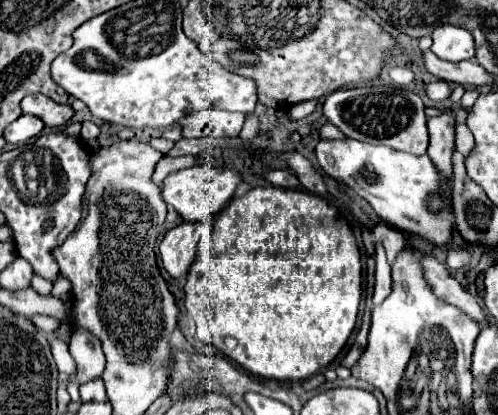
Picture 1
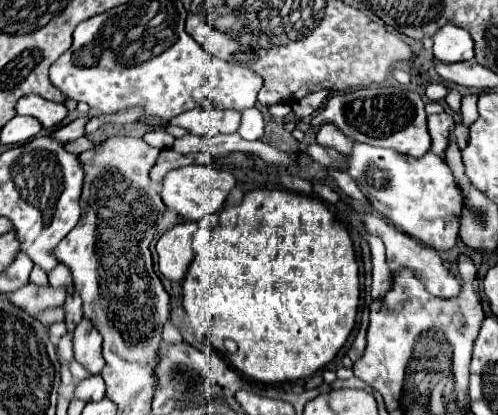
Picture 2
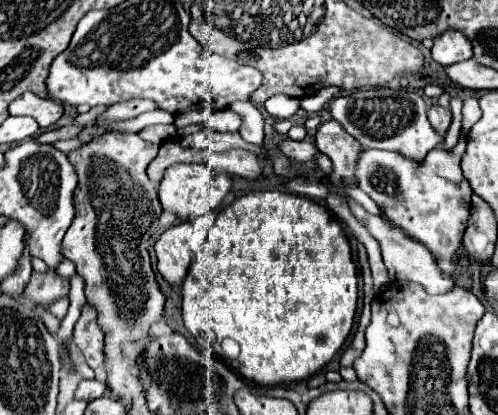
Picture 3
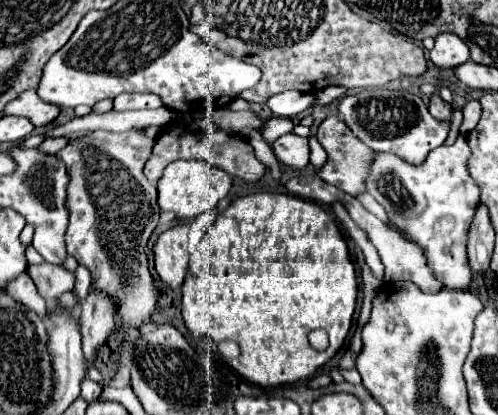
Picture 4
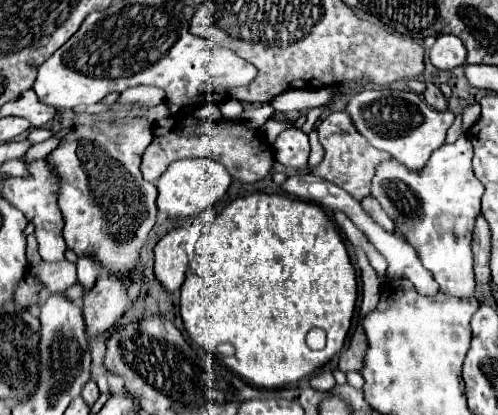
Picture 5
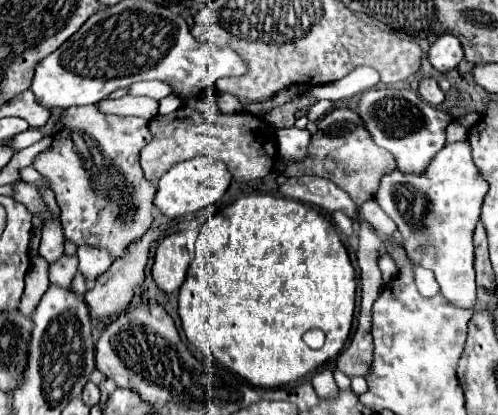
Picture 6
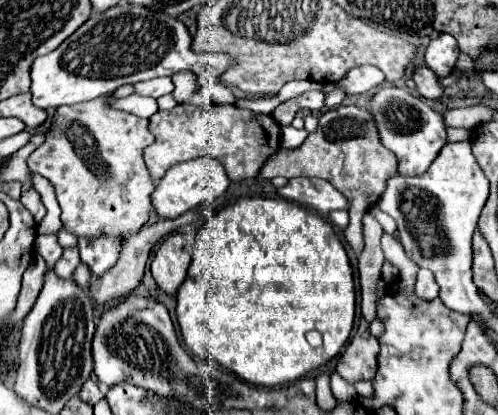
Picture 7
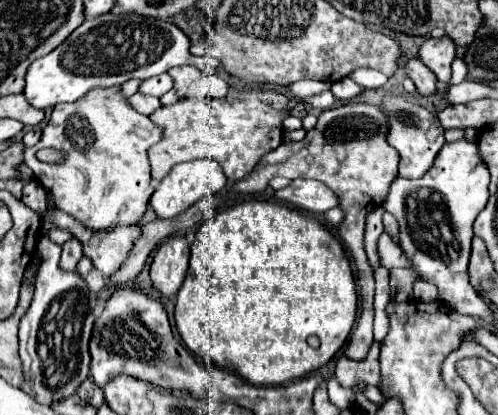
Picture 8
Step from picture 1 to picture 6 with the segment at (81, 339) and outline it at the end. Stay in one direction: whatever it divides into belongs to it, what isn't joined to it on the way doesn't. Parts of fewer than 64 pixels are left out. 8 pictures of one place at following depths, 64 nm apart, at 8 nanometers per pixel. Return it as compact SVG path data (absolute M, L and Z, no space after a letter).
M174 222L164 224L160 230L148 230L136 244L132 244L128 248L128 252L126 252L124 258L116 260L108 268L108 272L104 272L102 276L98 276L94 288L90 292L86 292L86 296L84 296L84 302L88 304L88 312L92 316L92 324L94 326L98 326L100 322L110 322L110 320L118 318L128 308L128 304L132 302L132 296L134 296L134 288L144 282L144 268L146 268L146 262L148 262L150 244L162 234L162 230L168 230L172 226L174 226Z

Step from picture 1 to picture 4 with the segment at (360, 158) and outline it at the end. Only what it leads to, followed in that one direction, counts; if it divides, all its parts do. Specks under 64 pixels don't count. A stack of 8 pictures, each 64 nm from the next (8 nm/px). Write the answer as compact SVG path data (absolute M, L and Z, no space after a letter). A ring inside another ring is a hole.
M284 134L280 136L274 144L272 150L276 154L276 158L292 168L304 168L308 164L308 156L310 156L310 148L308 148L308 138L300 138L296 134ZM458 136L452 146L434 148L418 166L400 160L396 154L374 152L370 176L366 178L366 192L384 206L388 220L420 244L426 258L430 258L434 274L444 280L444 286L458 290L466 290L472 278L466 238L480 200L480 188L472 184L468 174L468 156L470 148L464 136Z

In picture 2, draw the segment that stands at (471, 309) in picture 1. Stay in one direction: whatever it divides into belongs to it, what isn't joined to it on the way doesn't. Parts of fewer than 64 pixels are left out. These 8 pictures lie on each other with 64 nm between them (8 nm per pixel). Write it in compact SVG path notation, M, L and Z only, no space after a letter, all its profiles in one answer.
M364 214L364 222L366 222L366 226L368 226L368 230L370 230L372 236L382 238L382 242L384 242L384 246L386 246L386 260L388 260L388 266L390 266L392 270L396 270L396 268L400 268L400 266L412 268L412 270L416 272L416 276L424 282L426 290L428 290L430 294L438 296L438 298L456 298L456 296L460 294L460 282L450 274L448 268L444 268L444 264L442 264L442 260L440 260L440 256L438 256L436 250L420 246L414 238L410 238L408 234L396 230L396 228L394 228L388 220L384 220L382 216Z

